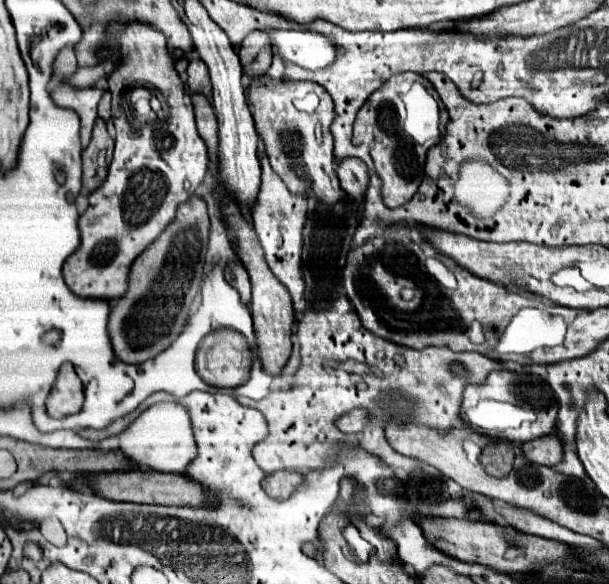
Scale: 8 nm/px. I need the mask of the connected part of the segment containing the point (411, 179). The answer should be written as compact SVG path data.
M392 77L368 97L368 101L364 103L364 107L360 109L356 117L354 137L352 137L356 145L368 145L376 171L382 179L384 203L388 207L404 205L418 191L424 177L424 159L426 159L426 147L420 143L414 143L414 139L410 137L404 137L406 135L404 133L404 103L398 91L400 79L402 77Z

